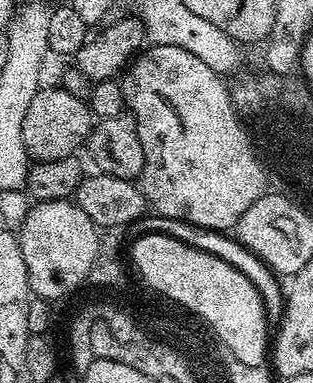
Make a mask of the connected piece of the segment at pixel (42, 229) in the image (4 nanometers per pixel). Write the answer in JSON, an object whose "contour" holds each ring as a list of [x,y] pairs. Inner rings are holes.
{"contour":[[[76,201],[38,202],[30,205],[27,220],[23,220],[19,231],[19,241],[23,264],[27,264],[32,297],[56,300],[56,298],[67,297],[72,290],[77,290],[80,286],[84,287],[85,270],[89,270],[89,266],[93,263],[93,249],[99,245],[97,234],[99,234],[99,227],[93,223],[91,216],[87,216],[87,212],[83,212],[83,208],[77,206]]]}

